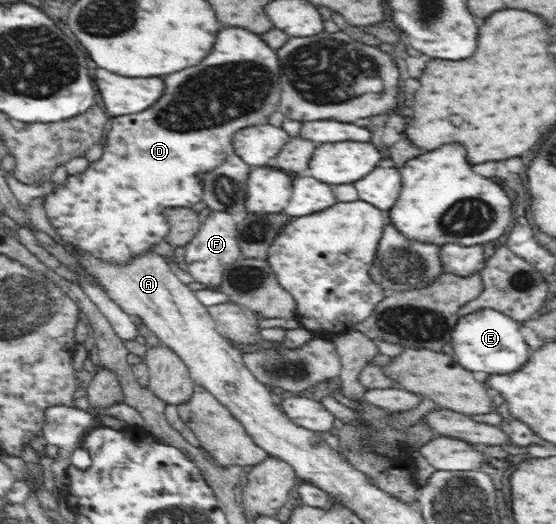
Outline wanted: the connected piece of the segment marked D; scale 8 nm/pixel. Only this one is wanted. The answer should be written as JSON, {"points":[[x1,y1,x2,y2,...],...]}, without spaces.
{"points":[[225,28,225,30,221,30,213,46,215,48,211,50,211,54,199,66,185,68,185,70,181,70,177,74,165,76,163,78,165,80,165,94,160,96,153,106,149,106,149,110,110,118,108,133,103,139,104,147,101,158,95,162,90,162,89,168,85,172,68,175,64,184,57,185,54,191,44,198,46,216,51,226,55,228,56,235,61,236,61,240,65,240,72,246,78,246,81,250,92,254,103,262,118,264,118,266,143,256,149,250,154,250,153,248,159,242,162,243,165,240,165,236,169,234,169,223,165,219,164,211,172,208,189,208,203,200,203,176,216,170,222,162,225,162,226,158,234,154,233,145,231,144,233,134,239,130,252,126,266,125,269,122,269,116,278,110,279,100,281,100,281,74,279,74,279,60,277,60,276,49,267,45,259,35,243,28]]}

